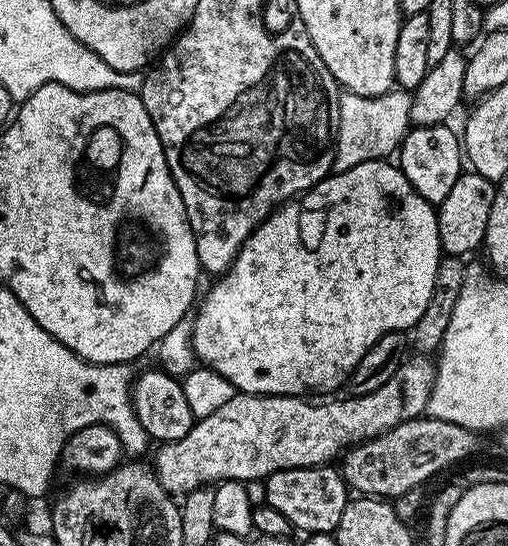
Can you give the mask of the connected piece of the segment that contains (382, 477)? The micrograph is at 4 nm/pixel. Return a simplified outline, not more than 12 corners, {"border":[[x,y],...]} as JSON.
{"border":[[414,417],[341,457],[359,495],[406,498],[476,430]]}

